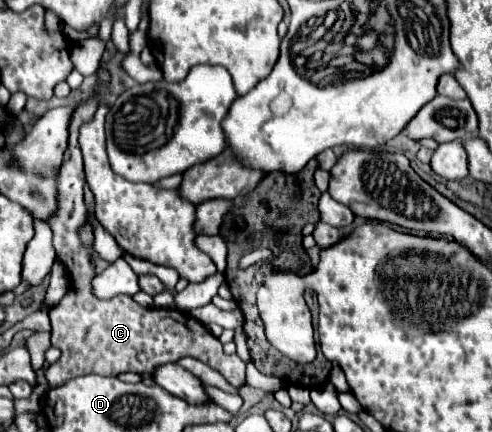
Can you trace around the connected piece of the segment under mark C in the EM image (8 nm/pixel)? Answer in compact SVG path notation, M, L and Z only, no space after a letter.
M89 100L85 104L81 104L79 108L75 108L73 112L73 120L69 124L69 152L71 152L71 160L61 164L59 170L59 184L57 184L57 210L53 212L53 216L49 218L51 230L53 230L53 246L57 250L57 254L61 256L67 272L69 272L69 280L71 280L71 288L69 292L61 298L59 304L55 304L49 310L49 318L51 318L51 344L55 348L61 350L61 358L51 364L47 368L47 380L51 386L59 386L75 376L85 376L85 374L99 374L99 376L117 376L119 372L139 372L139 374L149 374L155 366L167 364L167 362L177 362L185 356L191 356L195 360L201 360L203 364L211 366L213 370L217 370L229 384L233 384L235 388L245 386L245 362L237 356L237 354L225 354L221 342L197 320L191 318L191 314L181 312L181 310L169 310L169 308L141 308L137 302L133 302L131 296L115 296L113 300L97 300L91 294L91 280L95 276L93 272L93 264L91 264L91 250L83 248L79 238L77 238L77 228L81 224L85 224L85 204L83 204L83 190L85 190L85 170L83 170L83 156L81 156L81 148L79 148L79 128L85 122L93 120L93 114L97 110L97 100Z

